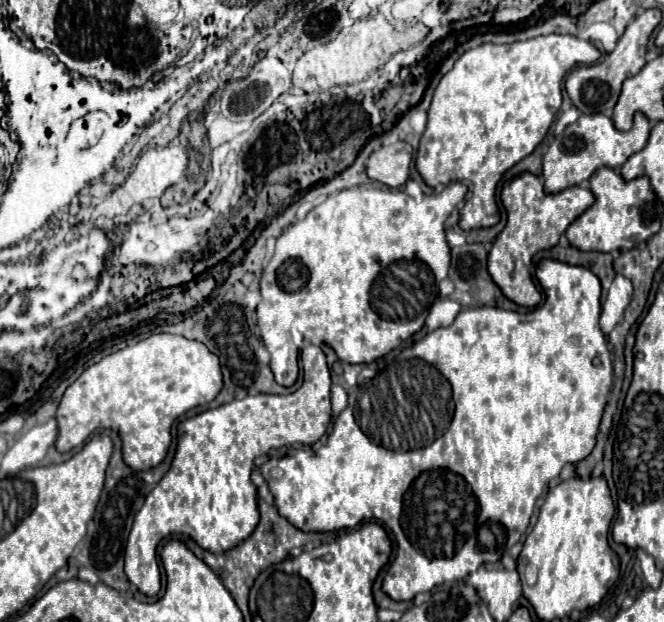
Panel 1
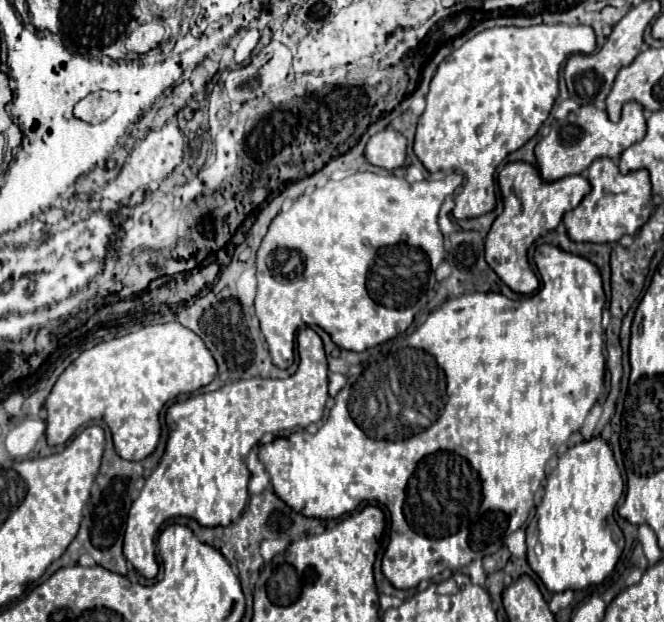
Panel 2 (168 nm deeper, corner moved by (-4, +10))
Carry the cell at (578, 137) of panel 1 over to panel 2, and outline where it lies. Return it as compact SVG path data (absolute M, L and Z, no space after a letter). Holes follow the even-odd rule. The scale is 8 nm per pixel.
M636 101L624 103L622 117L618 123L612 123L606 115L606 111L596 109L594 105L584 105L578 111L570 113L566 119L560 119L552 125L550 133L542 137L534 149L536 163L540 177L544 181L556 181L566 175L576 175L588 169L588 165L598 159L598 157L610 157L618 159L628 145L642 141L646 133L646 119L644 119L644 109Z

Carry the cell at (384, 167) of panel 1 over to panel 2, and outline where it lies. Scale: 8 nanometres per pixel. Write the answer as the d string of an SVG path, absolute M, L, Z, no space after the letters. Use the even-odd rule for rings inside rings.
M384 129L370 137L364 155L372 165L388 171L402 167L406 159L406 137L394 129Z

